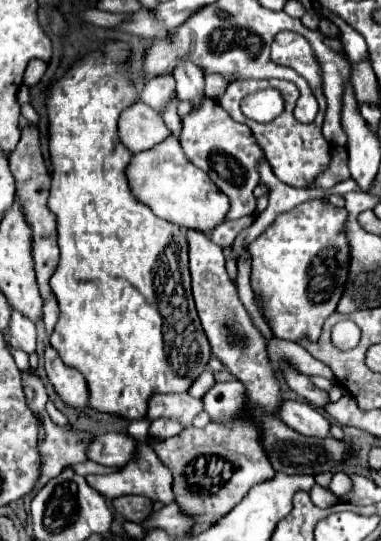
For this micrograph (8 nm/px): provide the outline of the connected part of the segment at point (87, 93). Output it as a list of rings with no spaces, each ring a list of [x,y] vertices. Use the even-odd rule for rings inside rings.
[[[109,44],[109,46],[105,46],[105,50],[103,52],[91,52],[89,56],[85,56],[79,64],[75,64],[71,70],[69,70],[69,74],[63,78],[63,80],[59,80],[51,90],[49,90],[49,100],[47,100],[47,110],[49,110],[49,152],[51,152],[51,160],[53,160],[53,182],[51,182],[51,190],[49,190],[49,200],[47,200],[47,204],[49,204],[49,210],[57,216],[57,242],[59,242],[59,248],[61,248],[61,260],[59,260],[59,266],[57,266],[57,270],[55,270],[55,274],[51,276],[51,290],[53,290],[53,294],[57,296],[57,302],[59,302],[59,310],[61,310],[61,314],[59,314],[59,322],[57,322],[57,326],[55,326],[55,332],[51,334],[51,346],[57,350],[57,354],[61,356],[61,360],[69,366],[69,368],[75,368],[75,370],[79,370],[81,374],[83,374],[83,378],[85,378],[85,382],[87,382],[87,390],[89,390],[89,408],[93,408],[95,412],[105,412],[105,414],[117,414],[117,416],[121,416],[121,418],[125,418],[125,420],[145,420],[147,418],[147,408],[149,408],[149,398],[153,396],[153,394],[181,394],[181,392],[187,392],[189,388],[191,388],[191,384],[193,384],[193,380],[207,368],[207,362],[211,360],[211,344],[209,344],[209,340],[207,340],[207,336],[205,336],[205,332],[203,330],[197,330],[197,326],[195,326],[195,322],[193,320],[197,320],[199,324],[201,324],[201,320],[199,320],[199,316],[197,316],[197,310],[195,310],[195,302],[193,302],[193,296],[191,296],[191,276],[189,271],[189,258],[188,258],[188,244],[186,241],[186,251],[181,251],[185,248],[185,240],[183,240],[183,228],[179,228],[179,226],[175,226],[175,224],[171,224],[171,222],[167,222],[167,220],[161,220],[161,218],[157,218],[151,210],[149,210],[149,206],[145,206],[145,204],[141,204],[139,200],[135,200],[133,198],[133,194],[131,194],[131,190],[129,190],[129,186],[127,186],[127,180],[125,180],[125,174],[123,174],[123,170],[125,170],[125,166],[127,166],[127,162],[129,162],[129,158],[131,158],[131,152],[121,144],[121,140],[119,140],[119,134],[117,134],[117,118],[119,118],[119,114],[121,114],[121,110],[125,110],[127,106],[131,106],[135,100],[137,100],[137,92],[129,86],[129,80],[127,80],[127,74],[125,74],[125,66],[123,66],[123,62],[125,62],[125,58],[127,58],[127,54],[129,54],[129,48],[127,46],[123,46],[123,44]],[[173,246],[173,252],[181,256],[179,261],[179,267],[177,268],[177,264],[173,264],[173,254],[167,254],[167,248],[171,248]]]

